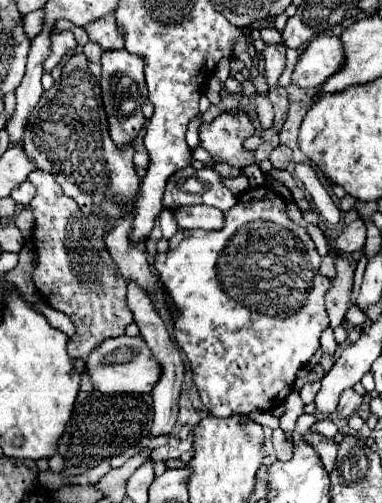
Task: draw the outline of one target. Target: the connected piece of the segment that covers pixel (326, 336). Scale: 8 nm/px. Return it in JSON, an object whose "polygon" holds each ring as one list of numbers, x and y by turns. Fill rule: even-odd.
{"polygon":[[327,327,323,333,321,333,321,349,323,353,327,355,333,355,337,351,337,343,335,343,335,337,333,337,333,329]]}

